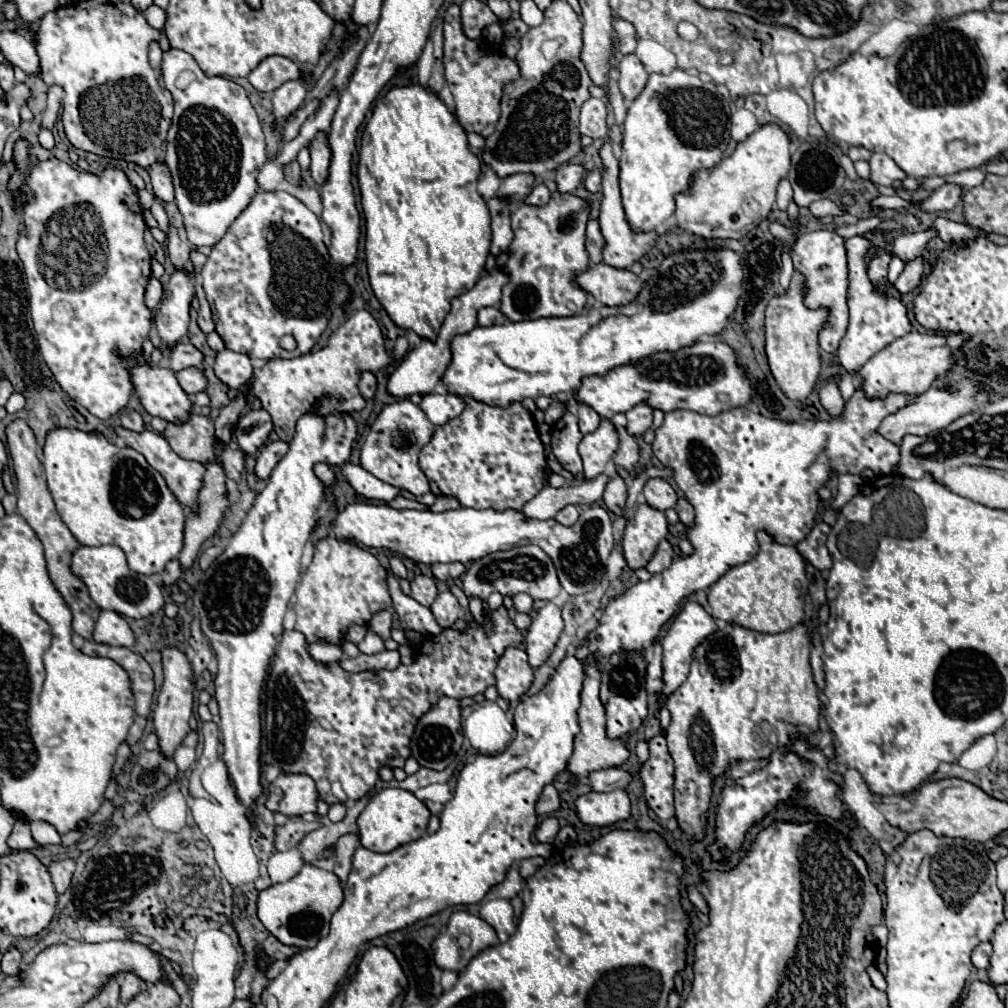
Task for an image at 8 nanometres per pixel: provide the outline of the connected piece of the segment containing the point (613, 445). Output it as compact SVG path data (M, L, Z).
M601 420L601 426L583 438L579 444L579 454L583 458L583 480L593 480L605 472L607 462L613 458L619 446L617 432L611 422Z

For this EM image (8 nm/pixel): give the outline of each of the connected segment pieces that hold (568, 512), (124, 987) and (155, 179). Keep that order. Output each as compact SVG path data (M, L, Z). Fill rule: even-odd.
M565 506L561 512L557 512L555 520L563 526L573 526L577 520L579 520L579 510L577 506Z
M121 972L119 974L119 986L121 986L121 1002L127 1004L137 992L143 992L147 988L147 982L135 976L133 972Z
M157 164L157 168L149 170L151 176L151 184L153 184L153 192L155 198L161 202L175 202L175 194L173 194L173 182L169 176L169 170L165 164Z

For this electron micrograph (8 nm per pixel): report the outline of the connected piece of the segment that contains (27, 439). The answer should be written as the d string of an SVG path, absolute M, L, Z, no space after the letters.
M15 420L7 426L7 444L11 448L11 458L13 458L13 470L17 476L17 514L21 514L27 524L35 530L37 538L41 540L43 548L45 548L45 560L47 560L47 570L49 576L55 584L55 588L59 590L59 594L63 596L63 600L67 602L69 610L73 612L73 632L79 634L81 638L89 640L95 628L95 622L101 614L101 608L91 600L89 590L85 588L85 582L75 576L71 572L71 558L75 554L77 548L81 548L81 544L77 542L77 538L69 532L69 528L65 526L65 522L61 520L55 502L51 498L51 492L47 488L47 480L45 480L45 472L43 472L43 464L39 460L37 454L37 442L35 436L31 432L31 428L23 422L23 420Z

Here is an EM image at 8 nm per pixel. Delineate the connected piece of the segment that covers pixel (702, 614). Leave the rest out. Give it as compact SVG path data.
M689 600L683 610L675 616L675 622L671 624L669 632L665 634L665 638L661 640L661 646L663 646L663 690L659 692L657 696L657 704L665 704L667 698L685 682L687 674L689 674L689 664L691 664L691 654L693 654L693 648L705 638L709 636L709 632L715 632L717 626L713 622L713 616L707 614L705 608L701 608L701 604Z

